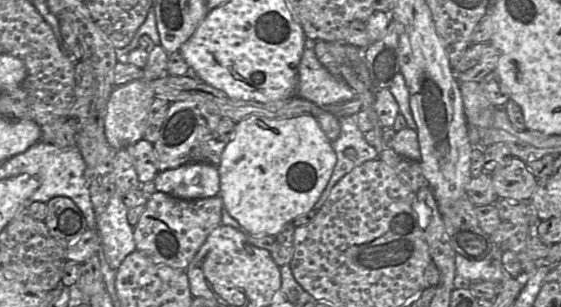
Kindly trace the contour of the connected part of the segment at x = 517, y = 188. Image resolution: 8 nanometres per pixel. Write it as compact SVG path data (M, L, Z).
M513 157L507 166L494 172L491 177L500 199L529 202L537 188L536 177L517 157Z

